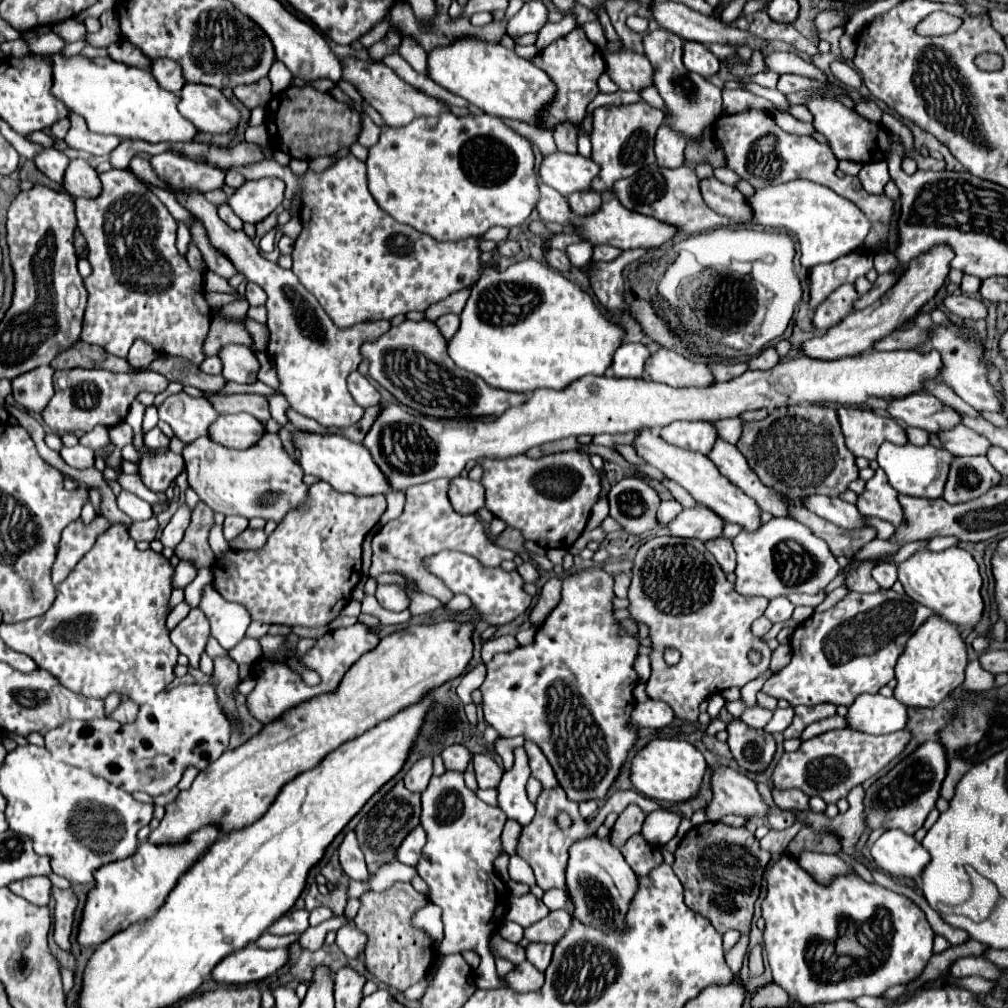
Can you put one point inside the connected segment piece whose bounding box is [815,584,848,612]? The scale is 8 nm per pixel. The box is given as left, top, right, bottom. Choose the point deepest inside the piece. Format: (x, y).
(836, 595)

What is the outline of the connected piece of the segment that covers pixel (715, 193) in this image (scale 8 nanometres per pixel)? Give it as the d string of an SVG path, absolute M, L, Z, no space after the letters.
M712 176L712 178L700 180L700 192L702 192L704 202L714 212L728 216L732 222L750 222L752 220L750 206L746 204L744 196L734 186L728 186Z

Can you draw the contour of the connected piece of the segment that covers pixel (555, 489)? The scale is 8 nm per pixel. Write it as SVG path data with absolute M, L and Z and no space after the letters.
M558 452L536 460L522 454L508 460L482 460L480 466L484 470L480 482L486 488L486 508L510 528L522 530L526 540L532 540L542 548L570 548L550 544L574 544L590 518L592 506L600 498L600 476L584 452Z

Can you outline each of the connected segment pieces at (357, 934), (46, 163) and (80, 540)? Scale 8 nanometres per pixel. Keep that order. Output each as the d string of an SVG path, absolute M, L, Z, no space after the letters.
M344 926L336 932L336 944L348 958L358 958L358 954L366 948L366 934L358 928Z
M44 148L44 152L36 156L34 164L50 180L62 184L62 174L66 172L66 166L70 164L70 160L68 160L68 156L64 152L60 152L56 148Z
M96 518L90 526L84 526L80 520L76 520L62 532L58 556L52 566L52 584L54 586L58 586L70 574L70 570L78 564L78 560L92 548L98 534L102 534L108 526L110 526L110 522L102 520L102 518Z

